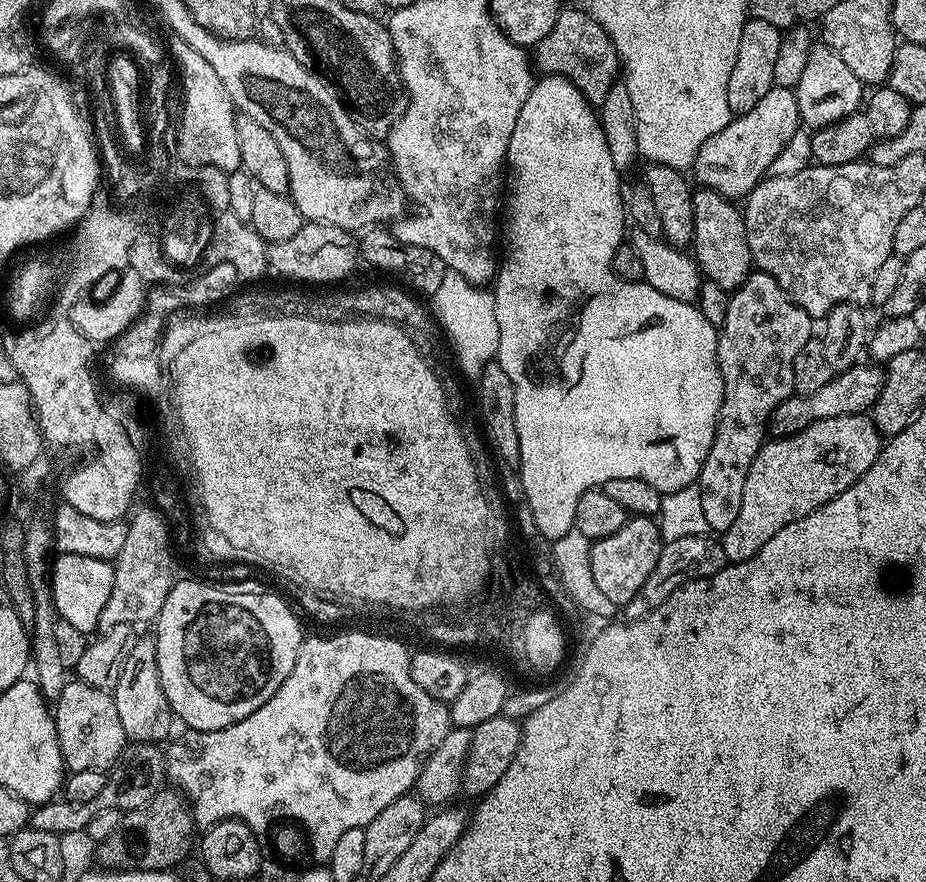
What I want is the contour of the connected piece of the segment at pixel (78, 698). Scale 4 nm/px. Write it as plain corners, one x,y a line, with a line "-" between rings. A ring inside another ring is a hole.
78,678
69,679
54,701
54,715
64,766
69,773
108,770
120,760
120,751
126,747
126,737
118,718
118,706
114,706
109,689
95,688

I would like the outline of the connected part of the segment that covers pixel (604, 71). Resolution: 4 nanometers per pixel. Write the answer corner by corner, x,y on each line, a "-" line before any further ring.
565,7
560,11
550,34
535,45
534,64
541,73
564,76
593,106
606,102
606,94
610,94
612,85
617,83
622,72
614,42
592,17
591,11
584,9
583,12
580,8

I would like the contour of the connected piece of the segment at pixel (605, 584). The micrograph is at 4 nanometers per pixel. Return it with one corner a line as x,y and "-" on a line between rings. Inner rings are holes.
632,516
618,530
618,534
610,534
610,538
595,541
589,550
590,571
594,583
617,606
623,606
642,590
642,582
650,578
650,570
660,557
662,537
659,523
651,516

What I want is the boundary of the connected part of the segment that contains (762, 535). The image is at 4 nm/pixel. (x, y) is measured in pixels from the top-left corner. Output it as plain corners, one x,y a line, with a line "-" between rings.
864,414
826,418
793,436
769,439
758,450
754,462
750,462
738,519
722,533
725,561
752,559
782,526
806,518
806,514
842,494
874,466
881,447
879,430

